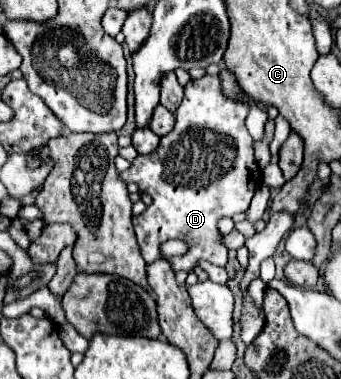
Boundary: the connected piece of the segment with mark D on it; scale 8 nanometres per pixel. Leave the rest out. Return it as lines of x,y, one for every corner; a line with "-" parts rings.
203,76
199,80
191,80
185,86
185,98
175,112
175,128
161,138
155,152
147,156
137,156
125,172
119,172
119,178
123,178
125,184
135,182
141,192
147,192
153,198
153,204
143,214
133,218
141,256
147,264
155,262
161,256
159,246
171,238
179,238
189,244
189,252
185,256
169,258
173,270
193,270
195,258
203,258
215,266
227,264
227,248
221,244
217,222
223,216
235,216
239,212
245,212
261,180
261,170
253,158
253,138
245,128
247,114
247,104
237,104
223,96
219,76

